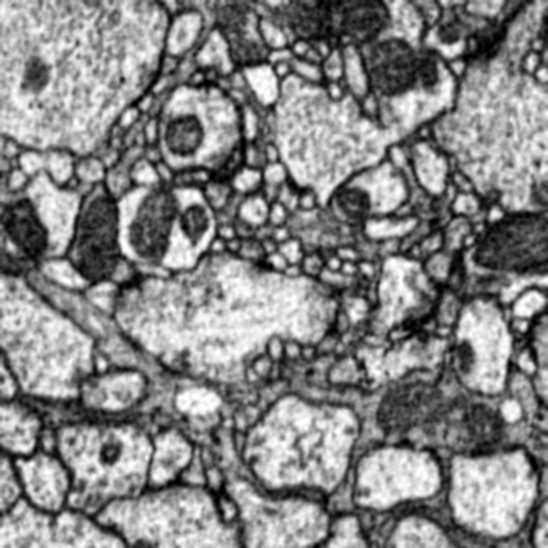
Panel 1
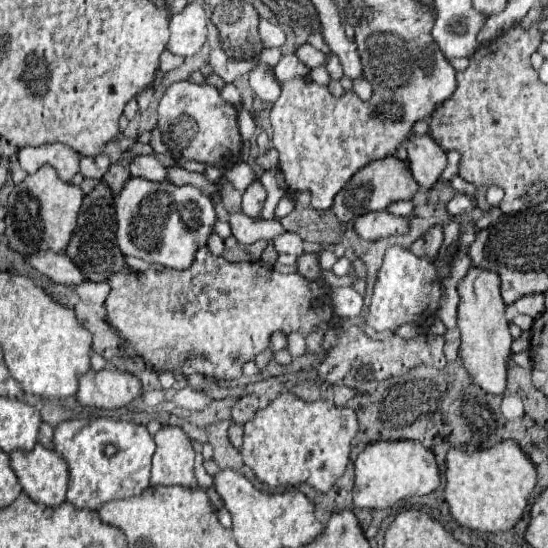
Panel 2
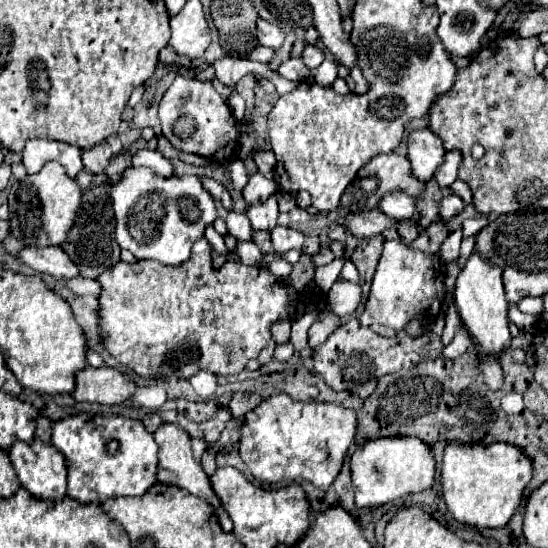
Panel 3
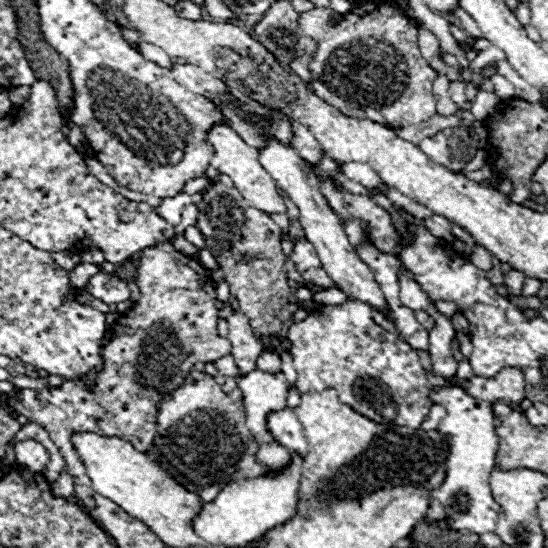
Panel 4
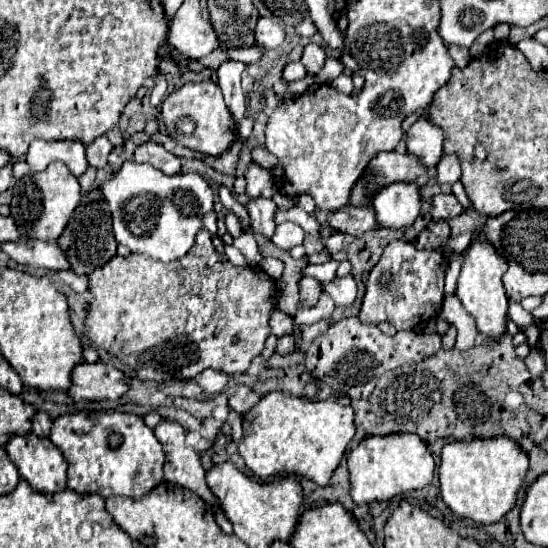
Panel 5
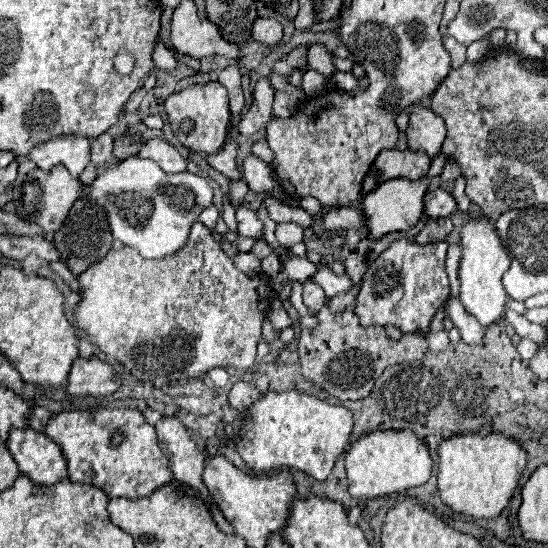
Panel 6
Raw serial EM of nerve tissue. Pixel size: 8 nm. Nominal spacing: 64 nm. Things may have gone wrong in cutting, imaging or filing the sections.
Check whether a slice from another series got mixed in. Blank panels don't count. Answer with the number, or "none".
4

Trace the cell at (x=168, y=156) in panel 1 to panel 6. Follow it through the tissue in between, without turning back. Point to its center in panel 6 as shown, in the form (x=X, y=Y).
(x=201, y=114)

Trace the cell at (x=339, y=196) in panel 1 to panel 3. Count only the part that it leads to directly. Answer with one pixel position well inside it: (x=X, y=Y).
(x=390, y=173)

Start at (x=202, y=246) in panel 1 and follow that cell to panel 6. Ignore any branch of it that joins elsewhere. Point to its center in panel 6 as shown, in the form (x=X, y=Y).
(x=153, y=211)

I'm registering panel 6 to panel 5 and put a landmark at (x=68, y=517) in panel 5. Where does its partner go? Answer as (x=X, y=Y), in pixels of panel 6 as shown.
(x=68, y=517)

